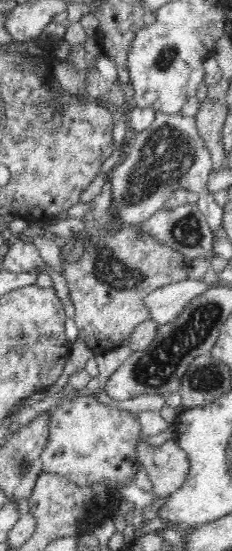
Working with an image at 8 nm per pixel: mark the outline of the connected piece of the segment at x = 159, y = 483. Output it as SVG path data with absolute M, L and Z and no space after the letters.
M140 434L136 451L137 460L143 464L143 468L147 471L148 477L152 482L153 495L157 496L157 498L167 499L175 490L181 488L181 485L188 478L190 462L186 452L177 444L177 441L167 441L161 446L153 448L146 442L146 436Z

